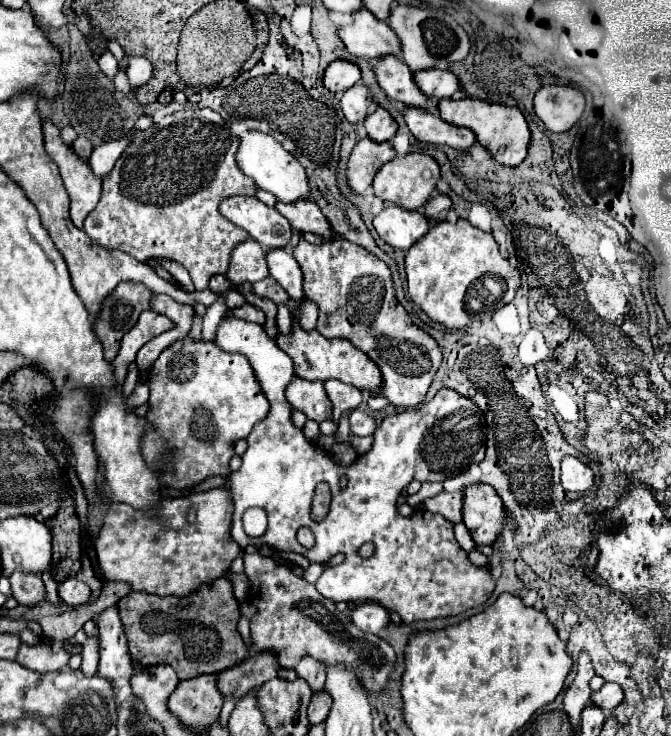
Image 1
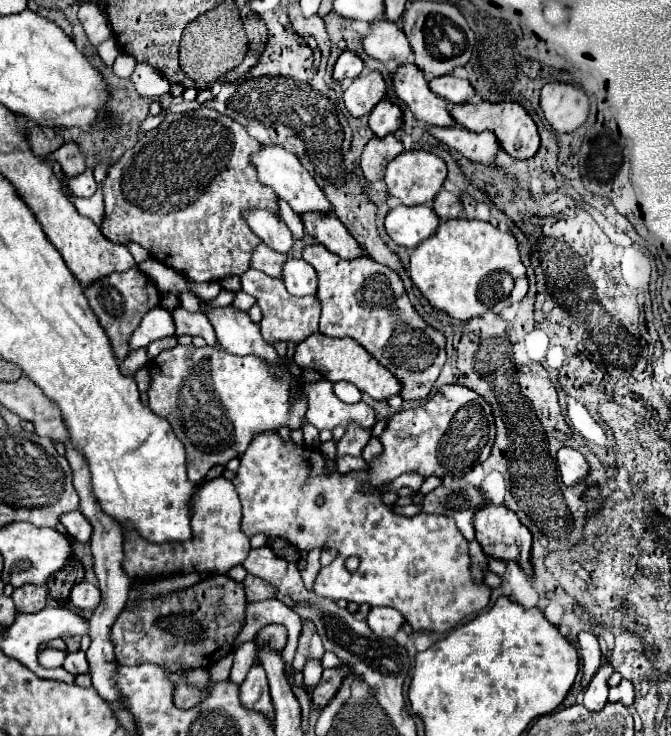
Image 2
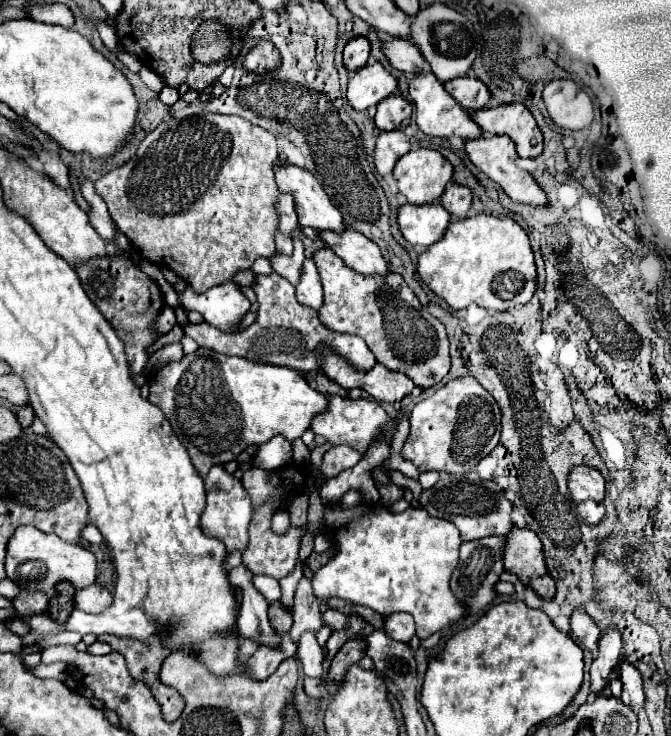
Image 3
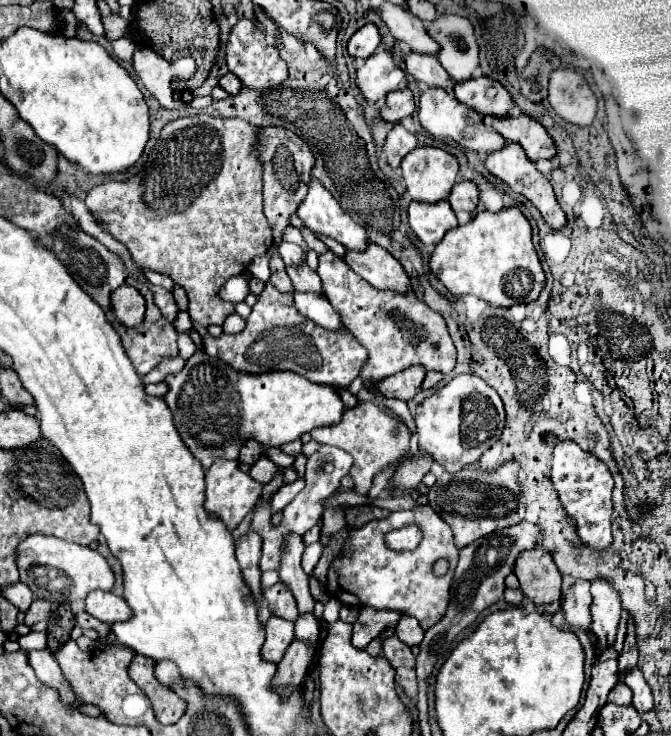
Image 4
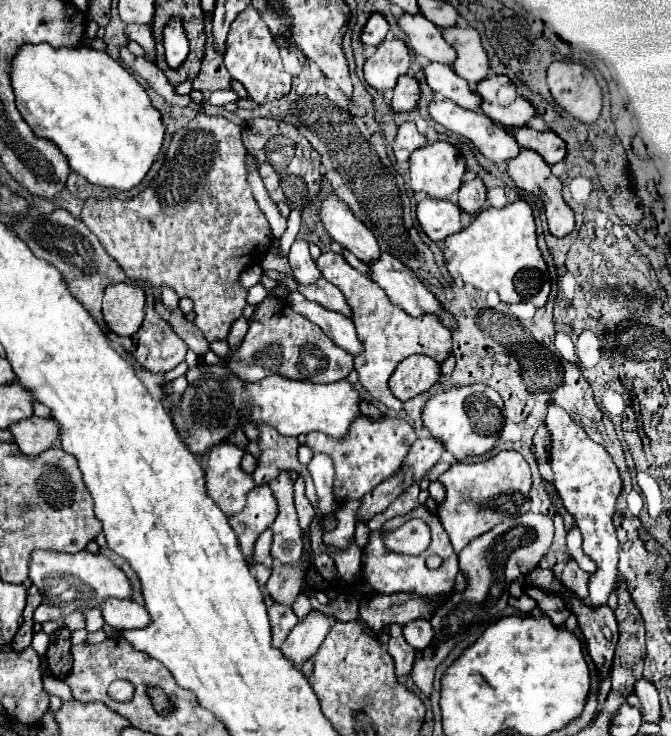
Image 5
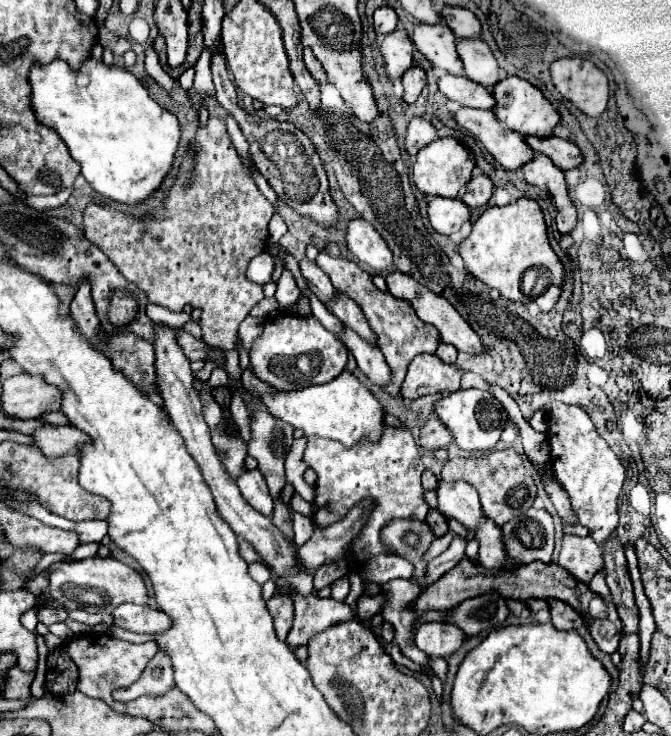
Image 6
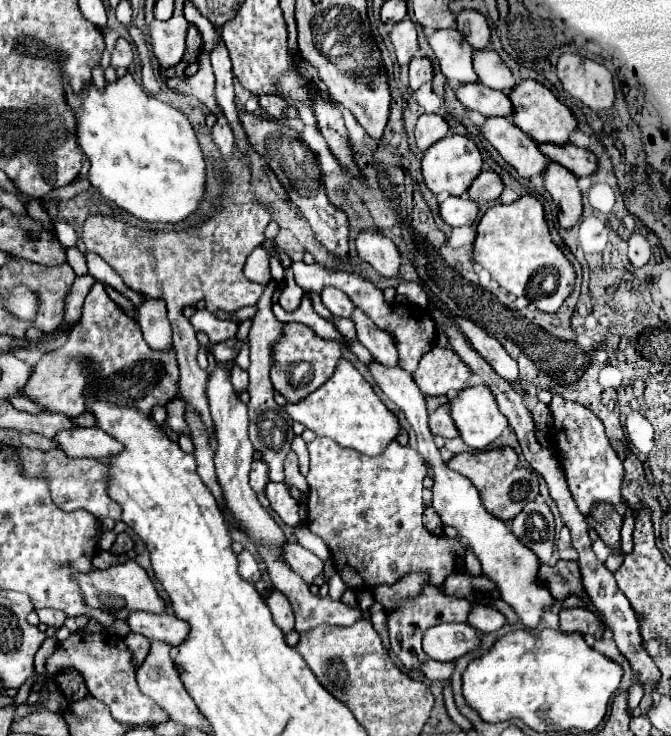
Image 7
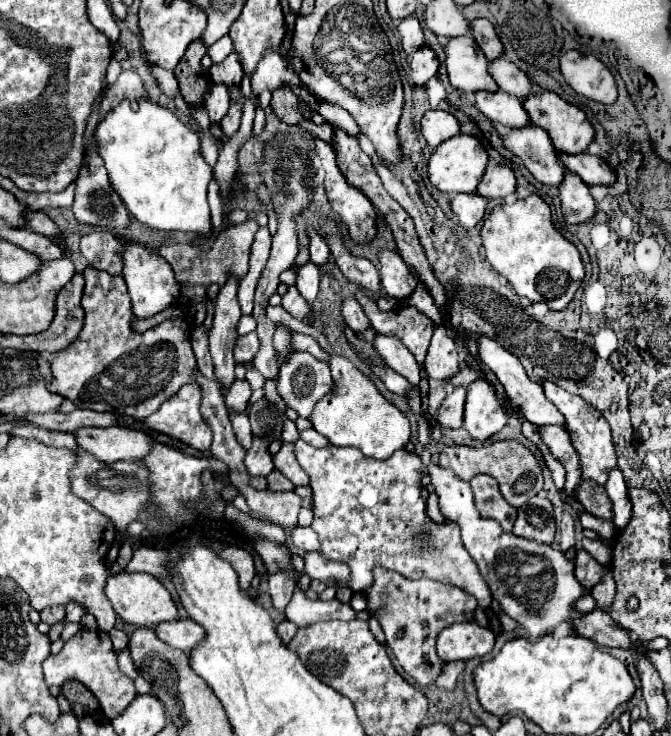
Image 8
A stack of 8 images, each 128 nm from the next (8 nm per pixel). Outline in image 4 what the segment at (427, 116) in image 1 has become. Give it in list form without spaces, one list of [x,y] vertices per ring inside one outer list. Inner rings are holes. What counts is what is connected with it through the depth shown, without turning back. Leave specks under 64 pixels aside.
[[[506,142],[506,146],[504,146],[502,150],[496,150],[496,152],[492,152],[492,154],[486,156],[484,166],[486,166],[486,170],[488,170],[492,176],[496,176],[498,180],[506,182],[516,194],[522,194],[526,200],[530,200],[530,202],[540,210],[540,214],[544,216],[544,220],[546,220],[546,224],[548,224],[550,228],[560,230],[560,228],[566,224],[566,216],[564,216],[564,212],[560,210],[560,206],[558,206],[558,202],[556,202],[556,196],[554,196],[554,190],[552,190],[550,180],[548,180],[546,176],[542,176],[542,174],[534,168],[534,164],[524,156],[524,150],[520,148],[520,144],[516,144],[516,142]]]

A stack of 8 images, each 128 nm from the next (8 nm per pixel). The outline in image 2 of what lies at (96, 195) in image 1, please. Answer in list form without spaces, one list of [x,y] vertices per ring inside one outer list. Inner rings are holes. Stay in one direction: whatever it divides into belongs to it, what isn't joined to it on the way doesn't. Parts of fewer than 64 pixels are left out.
[[[86,170],[74,178],[64,176],[64,182],[66,182],[68,192],[78,198],[90,198],[96,192],[96,182],[94,182],[94,176],[90,170]]]

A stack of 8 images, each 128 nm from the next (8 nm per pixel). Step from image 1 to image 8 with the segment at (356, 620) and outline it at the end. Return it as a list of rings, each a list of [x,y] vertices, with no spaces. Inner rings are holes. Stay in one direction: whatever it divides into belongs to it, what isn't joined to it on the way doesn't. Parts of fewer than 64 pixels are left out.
[[[460,622],[446,626],[436,638],[436,652],[440,660],[470,660],[486,656],[494,646],[494,634],[476,622]]]

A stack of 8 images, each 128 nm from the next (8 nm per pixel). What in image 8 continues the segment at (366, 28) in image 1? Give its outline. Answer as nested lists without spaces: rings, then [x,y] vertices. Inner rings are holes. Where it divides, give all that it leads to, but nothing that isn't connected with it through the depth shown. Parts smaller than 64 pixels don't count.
[[[474,92],[474,106],[492,122],[500,122],[508,128],[522,128],[528,124],[528,116],[524,116],[524,106],[520,100],[506,92]]]

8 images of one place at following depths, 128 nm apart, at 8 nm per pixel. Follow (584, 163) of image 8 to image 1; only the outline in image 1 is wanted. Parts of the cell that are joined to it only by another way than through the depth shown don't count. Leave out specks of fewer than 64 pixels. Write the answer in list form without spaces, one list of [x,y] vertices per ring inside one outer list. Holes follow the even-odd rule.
[[[444,98],[438,102],[438,112],[440,112],[442,120],[446,120],[454,126],[472,130],[476,134],[476,142],[480,146],[484,146],[498,164],[518,166],[526,158],[528,144],[530,144],[530,130],[528,130],[528,124],[526,124],[522,112],[516,106],[488,104],[488,102],[482,102],[476,98],[462,98],[462,100]]]

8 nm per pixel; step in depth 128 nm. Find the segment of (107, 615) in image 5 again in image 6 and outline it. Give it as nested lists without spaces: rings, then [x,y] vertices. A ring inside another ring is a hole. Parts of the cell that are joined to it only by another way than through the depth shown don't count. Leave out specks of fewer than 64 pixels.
[[[120,604],[112,612],[114,624],[118,628],[138,632],[138,634],[156,634],[168,628],[170,620],[160,612],[158,608],[152,606],[138,606],[138,604]]]

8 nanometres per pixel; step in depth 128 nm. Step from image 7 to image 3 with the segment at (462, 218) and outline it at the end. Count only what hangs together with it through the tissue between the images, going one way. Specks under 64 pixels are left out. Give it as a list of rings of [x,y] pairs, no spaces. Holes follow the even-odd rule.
[[[404,204],[398,208],[398,228],[406,242],[416,248],[428,248],[442,238],[448,228],[450,214],[438,204]]]

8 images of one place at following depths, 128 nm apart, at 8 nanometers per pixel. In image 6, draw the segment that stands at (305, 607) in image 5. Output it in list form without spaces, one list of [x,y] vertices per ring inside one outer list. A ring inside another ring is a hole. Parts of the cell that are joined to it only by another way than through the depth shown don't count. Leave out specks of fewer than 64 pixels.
[[[160,324],[160,332],[156,336],[156,388],[164,400],[164,408],[172,420],[172,424],[176,426],[176,430],[182,434],[186,448],[190,452],[190,456],[198,462],[200,472],[206,480],[206,484],[212,490],[214,502],[218,506],[220,516],[224,516],[224,520],[230,524],[230,528],[240,534],[244,540],[248,540],[250,544],[254,544],[256,552],[272,566],[272,570],[284,578],[288,584],[294,586],[294,590],[302,596],[312,594],[314,586],[312,586],[312,574],[302,570],[296,562],[296,546],[288,544],[288,540],[284,540],[284,536],[280,536],[280,532],[276,532],[276,528],[272,528],[270,518],[260,516],[258,512],[252,512],[252,508],[248,508],[248,504],[244,504],[244,498],[240,496],[240,490],[236,486],[236,480],[226,472],[224,464],[218,460],[216,450],[210,442],[210,428],[204,422],[202,416],[202,402],[198,398],[198,392],[194,390],[192,382],[192,370],[190,370],[190,362],[184,356],[184,352],[180,352],[180,346],[176,344],[174,336],[172,336],[172,328]]]

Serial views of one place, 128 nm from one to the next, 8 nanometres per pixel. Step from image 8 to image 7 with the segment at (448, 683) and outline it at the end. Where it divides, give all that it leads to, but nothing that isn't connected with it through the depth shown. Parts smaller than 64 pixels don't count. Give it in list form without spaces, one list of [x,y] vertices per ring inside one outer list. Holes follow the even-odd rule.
[[[424,660],[424,664],[422,664],[422,674],[426,676],[426,678],[430,678],[430,680],[448,680],[450,678],[450,674],[452,674],[452,670],[454,670],[454,664],[452,662],[434,662],[434,660]]]

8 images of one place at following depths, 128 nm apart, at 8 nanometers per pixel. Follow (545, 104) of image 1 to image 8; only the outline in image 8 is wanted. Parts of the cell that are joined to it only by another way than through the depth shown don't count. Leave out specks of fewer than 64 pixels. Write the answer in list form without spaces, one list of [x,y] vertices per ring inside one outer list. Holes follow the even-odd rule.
[[[570,50],[560,58],[560,72],[574,92],[588,100],[602,104],[612,104],[616,100],[614,76],[598,58]]]

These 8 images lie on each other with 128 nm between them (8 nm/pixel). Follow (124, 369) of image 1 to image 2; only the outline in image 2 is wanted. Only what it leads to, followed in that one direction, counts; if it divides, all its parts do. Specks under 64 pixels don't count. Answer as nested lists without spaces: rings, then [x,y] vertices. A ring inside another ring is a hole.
[[[156,306],[144,316],[144,320],[136,328],[136,332],[130,336],[128,346],[130,346],[130,350],[146,348],[150,342],[164,338],[164,336],[170,336],[172,330],[174,330],[174,320],[172,320],[170,312]]]

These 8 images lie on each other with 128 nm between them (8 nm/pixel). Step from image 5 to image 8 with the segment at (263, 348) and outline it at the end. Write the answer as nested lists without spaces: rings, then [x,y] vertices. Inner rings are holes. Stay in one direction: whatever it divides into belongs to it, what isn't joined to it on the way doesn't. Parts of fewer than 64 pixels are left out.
[[[292,352],[280,366],[276,390],[286,406],[294,408],[302,418],[308,418],[320,396],[332,390],[330,368],[310,352]]]

